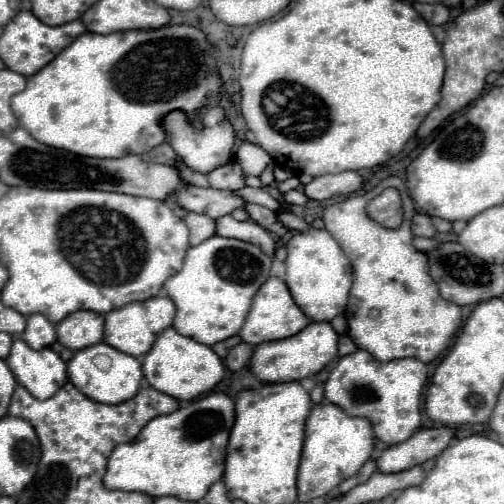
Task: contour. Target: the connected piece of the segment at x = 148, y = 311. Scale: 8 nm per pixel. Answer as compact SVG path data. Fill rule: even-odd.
M151 297L147 301L129 303L105 315L105 339L103 341L127 355L141 357L151 349L155 337L167 327L171 327L173 317L175 317L175 305L167 297Z

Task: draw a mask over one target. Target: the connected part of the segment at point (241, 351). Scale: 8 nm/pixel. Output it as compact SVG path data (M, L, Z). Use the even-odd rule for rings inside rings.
M239 343L239 345L235 345L235 347L229 351L229 355L223 359L223 363L225 363L227 369L231 369L231 371L241 371L241 369L247 365L247 361L251 359L251 353L253 353L253 345L249 345L249 343Z

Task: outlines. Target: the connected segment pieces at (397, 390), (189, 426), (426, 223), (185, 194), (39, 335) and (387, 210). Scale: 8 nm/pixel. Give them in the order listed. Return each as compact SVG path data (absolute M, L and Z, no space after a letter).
M357 349L337 361L325 381L325 399L341 407L351 417L365 417L373 425L373 433L385 445L397 445L421 427L421 393L427 381L427 365L419 359L405 357L381 363L371 353Z
M209 393L185 403L171 415L151 419L131 441L117 445L109 457L105 487L141 491L151 497L173 495L185 501L201 501L207 489L223 475L229 431L235 423L235 403L225 393Z
M417 213L417 215L413 217L411 231L413 231L413 235L419 235L419 237L433 237L433 235L437 233L437 231L433 229L433 225L431 225L429 217L427 217L427 215L423 215L423 213Z
M187 185L179 189L175 195L167 199L169 203L181 205L187 211L203 213L211 219L219 219L223 215L231 215L235 209L245 209L247 201L231 191L219 191L219 189L201 189L195 185Z
M29 315L27 317L27 327L21 335L21 339L31 347L31 349L43 349L55 343L55 325L49 323L43 315Z
M385 189L379 197L375 197L367 205L367 213L371 219L385 227L399 227L403 221L403 209L401 209L401 197L397 189Z

